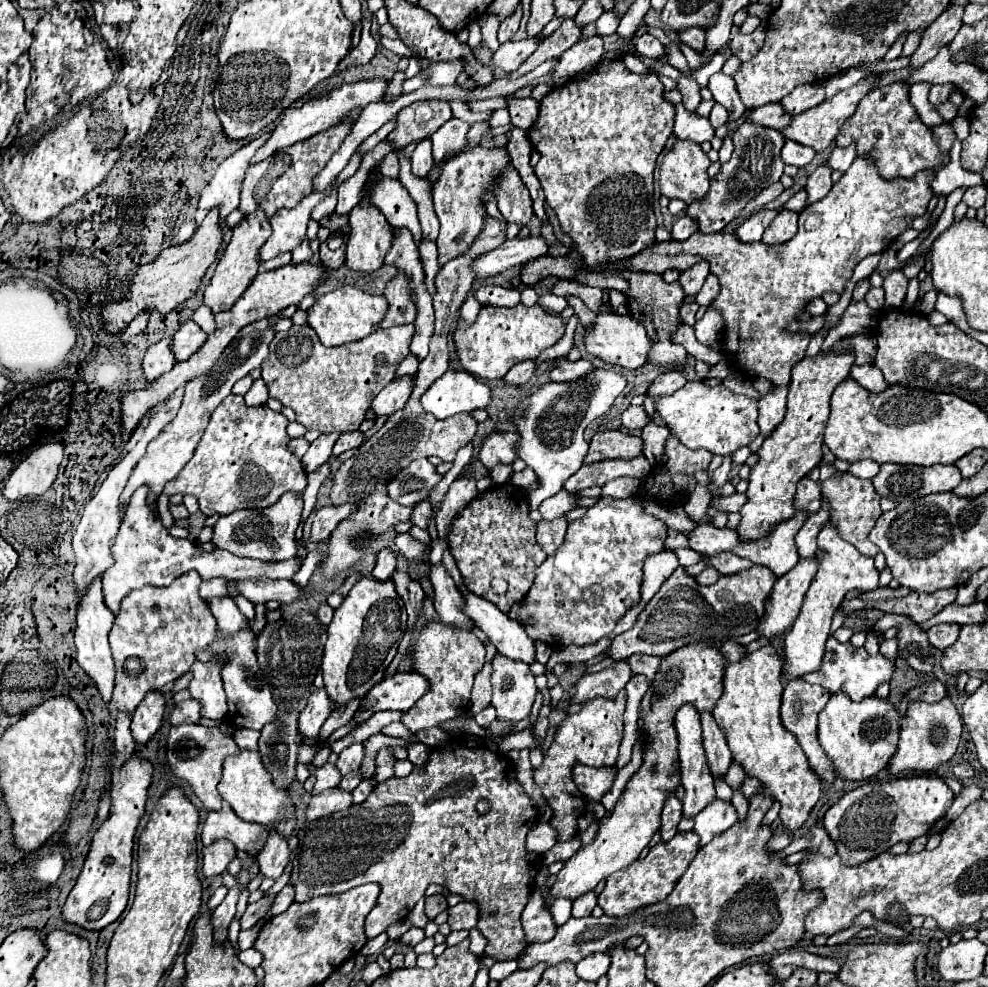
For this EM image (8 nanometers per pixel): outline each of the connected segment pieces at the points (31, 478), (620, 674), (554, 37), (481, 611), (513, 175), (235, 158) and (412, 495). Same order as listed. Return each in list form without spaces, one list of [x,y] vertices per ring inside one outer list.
[[[59,442],[43,444],[15,466],[15,470],[9,474],[5,482],[3,494],[9,500],[45,494],[59,474],[61,460],[63,460],[63,444]]]
[[[615,662],[611,668],[605,668],[595,674],[585,674],[575,682],[575,696],[569,700],[567,708],[591,698],[615,698],[619,690],[625,688],[625,684],[631,678],[631,668],[627,662]]]
[[[565,20],[565,22],[563,22],[549,38],[545,38],[545,40],[541,42],[541,46],[539,46],[515,72],[511,72],[507,78],[509,78],[509,80],[517,80],[519,76],[531,72],[533,68],[537,68],[537,66],[543,64],[545,60],[549,60],[549,58],[553,58],[553,56],[561,56],[567,48],[571,48],[571,46],[579,40],[579,36],[581,36],[581,28],[575,26],[573,20]]]
[[[461,588],[461,592],[467,602],[465,606],[467,616],[475,618],[475,624],[489,636],[499,654],[511,660],[521,660],[525,664],[535,662],[535,644],[525,634],[523,626],[519,626],[519,622],[513,622],[491,602],[471,594],[467,588]]]
[[[507,168],[499,178],[497,206],[507,222],[527,226],[533,218],[533,202],[529,190],[521,182],[521,176],[515,168]]]
[[[265,132],[263,136],[251,140],[249,144],[241,146],[235,154],[231,154],[225,162],[221,162],[215,176],[211,178],[207,188],[201,192],[201,198],[199,198],[201,210],[219,206],[221,218],[227,218],[227,214],[237,208],[239,190],[241,190],[245,172],[251,164],[251,158],[255,156],[255,150],[259,150],[259,146],[263,146],[263,142],[267,140],[267,134],[271,134],[271,132]]]
[[[417,458],[391,480],[387,486],[389,498],[403,506],[415,506],[427,500],[441,480],[443,474],[439,474],[427,458]]]

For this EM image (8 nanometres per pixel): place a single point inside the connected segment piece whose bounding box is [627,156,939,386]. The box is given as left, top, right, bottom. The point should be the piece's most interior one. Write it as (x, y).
(764, 288)

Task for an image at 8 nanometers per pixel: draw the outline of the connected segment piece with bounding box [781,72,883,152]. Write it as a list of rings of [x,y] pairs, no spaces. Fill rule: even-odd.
[[[875,72],[873,76],[861,78],[859,82],[855,82],[853,86],[849,86],[849,88],[837,92],[833,98],[825,100],[823,104],[815,106],[813,110],[805,110],[803,114],[795,116],[795,120],[791,122],[791,126],[787,126],[787,128],[781,130],[781,132],[785,134],[785,138],[791,138],[791,140],[795,140],[795,142],[799,142],[799,144],[805,144],[805,146],[811,146],[811,148],[815,148],[817,152],[825,150],[825,148],[835,140],[835,136],[839,134],[839,130],[841,130],[841,126],[847,122],[847,118],[851,118],[851,114],[855,114],[855,110],[857,110],[861,98],[867,96],[871,90],[875,90],[875,86],[879,84],[879,78],[883,78],[881,72]]]

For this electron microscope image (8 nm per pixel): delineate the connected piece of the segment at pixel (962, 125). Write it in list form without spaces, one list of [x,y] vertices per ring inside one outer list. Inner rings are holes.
[[[957,116],[953,122],[952,122],[953,129],[955,130],[955,133],[957,134],[957,138],[961,141],[967,138],[970,131],[970,123],[969,120]]]

